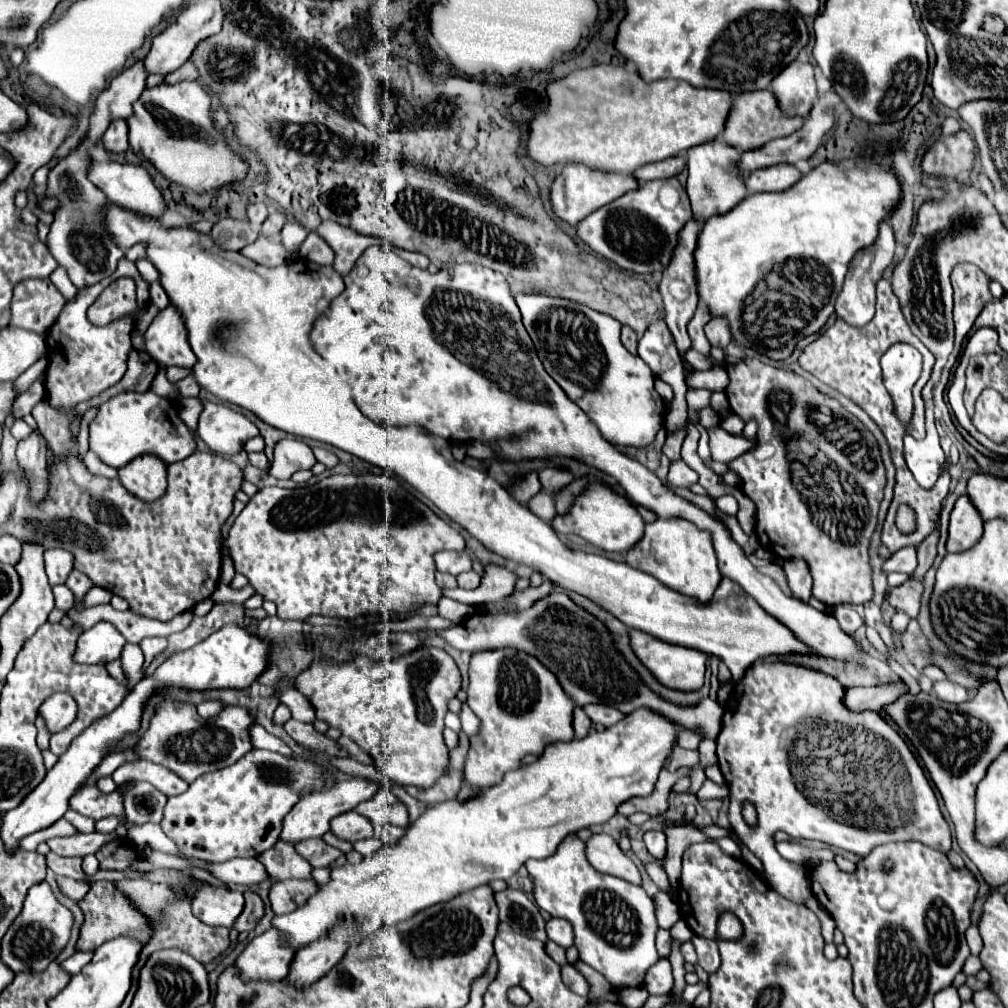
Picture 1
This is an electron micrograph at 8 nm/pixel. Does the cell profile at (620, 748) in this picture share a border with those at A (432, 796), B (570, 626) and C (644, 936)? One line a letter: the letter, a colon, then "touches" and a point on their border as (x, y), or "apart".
A: touches (441, 801)
B: touches (654, 711)
C: touches (549, 855)

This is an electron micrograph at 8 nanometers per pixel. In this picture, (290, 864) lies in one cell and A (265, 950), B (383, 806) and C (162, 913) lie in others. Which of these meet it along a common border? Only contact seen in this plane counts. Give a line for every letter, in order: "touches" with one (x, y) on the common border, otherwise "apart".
A: apart
B: apart
C: apart

